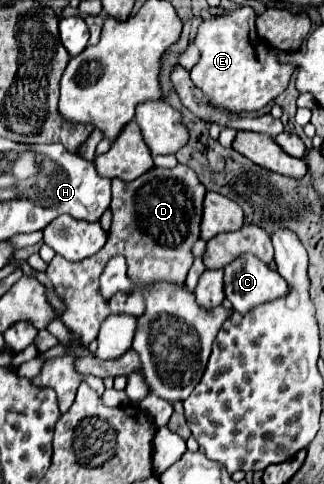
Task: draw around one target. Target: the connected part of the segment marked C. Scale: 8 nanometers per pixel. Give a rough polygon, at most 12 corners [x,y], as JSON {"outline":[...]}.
{"outline":[[254,255],[224,267],[234,311],[284,297],[290,285]]}

